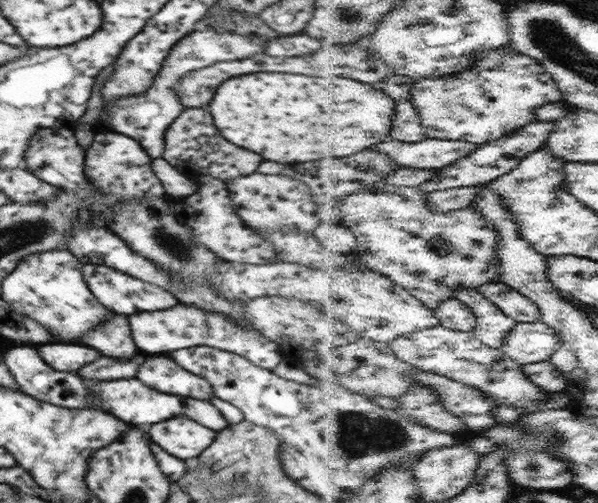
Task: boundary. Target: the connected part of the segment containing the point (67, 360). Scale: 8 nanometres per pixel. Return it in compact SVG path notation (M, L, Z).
M43 345L37 347L43 361L51 365L53 369L64 372L76 372L79 367L95 361L101 353L91 347L79 347L79 345Z

